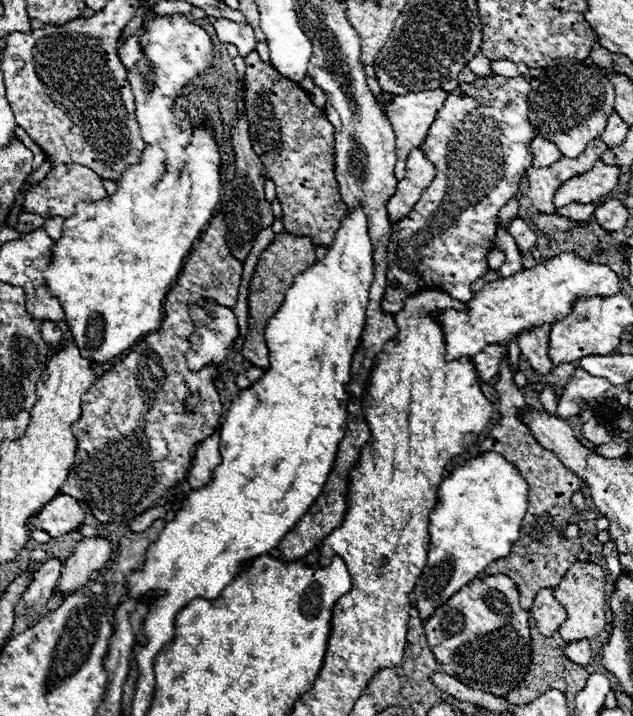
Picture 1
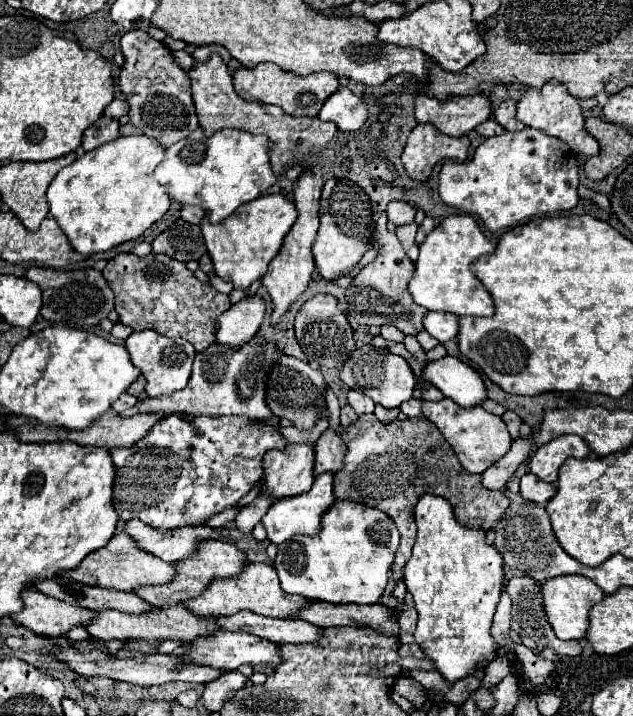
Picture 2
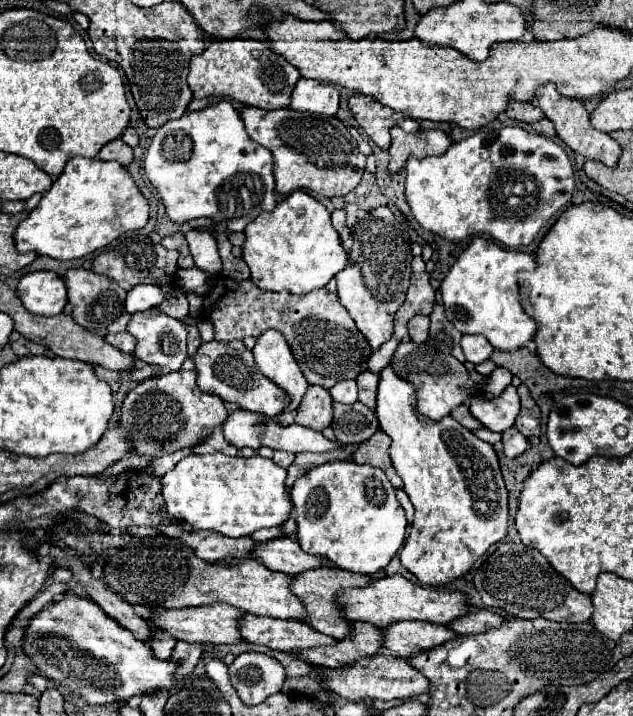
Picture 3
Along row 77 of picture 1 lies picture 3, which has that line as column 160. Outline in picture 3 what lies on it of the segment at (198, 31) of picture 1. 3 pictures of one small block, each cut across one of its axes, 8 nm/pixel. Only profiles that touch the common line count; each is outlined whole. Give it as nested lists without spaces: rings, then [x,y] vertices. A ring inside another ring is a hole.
[[[228,102],[206,106],[198,112],[186,112],[184,116],[158,128],[156,136],[150,140],[144,158],[144,170],[156,192],[160,194],[166,214],[172,222],[188,222],[194,218],[212,218],[224,222],[230,232],[244,230],[260,212],[270,212],[276,206],[274,190],[274,160],[268,148],[256,144],[240,120],[240,112]]]

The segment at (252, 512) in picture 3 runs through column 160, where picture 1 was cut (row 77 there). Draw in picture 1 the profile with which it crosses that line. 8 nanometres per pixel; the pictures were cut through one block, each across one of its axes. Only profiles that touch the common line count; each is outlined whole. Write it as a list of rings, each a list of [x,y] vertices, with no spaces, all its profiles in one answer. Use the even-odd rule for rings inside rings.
[[[478,52],[478,54],[468,62],[468,68],[470,68],[478,78],[482,78],[482,76],[494,76],[494,72],[492,72],[492,68],[490,68],[490,58],[486,58],[482,52]]]

